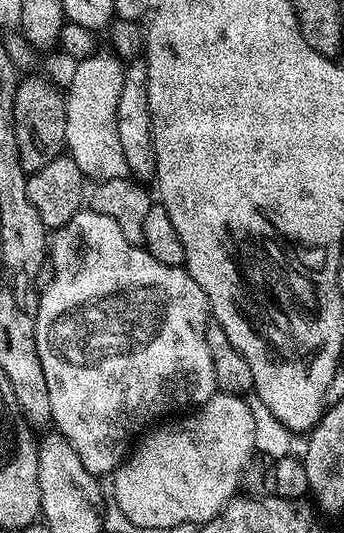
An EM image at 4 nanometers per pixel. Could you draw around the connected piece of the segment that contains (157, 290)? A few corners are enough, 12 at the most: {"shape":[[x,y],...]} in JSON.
{"shape":[[90,207],[54,230],[51,419],[111,475],[216,393],[207,296]]}

